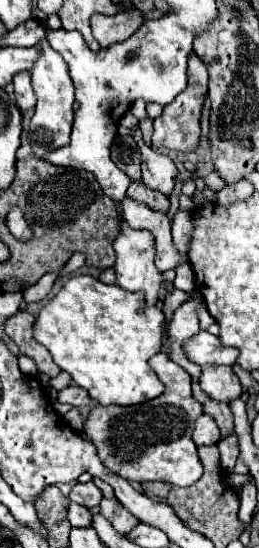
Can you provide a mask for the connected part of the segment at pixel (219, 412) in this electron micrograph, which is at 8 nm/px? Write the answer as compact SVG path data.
M192 380L192 394L194 394L194 398L204 406L204 412L210 414L210 416L216 420L216 424L218 424L222 436L228 436L228 434L234 430L230 404L214 402L206 392L202 392L202 388L200 388L200 384L198 384L196 380Z

